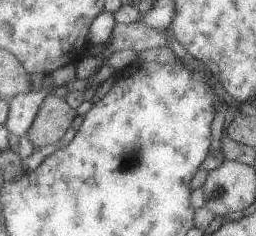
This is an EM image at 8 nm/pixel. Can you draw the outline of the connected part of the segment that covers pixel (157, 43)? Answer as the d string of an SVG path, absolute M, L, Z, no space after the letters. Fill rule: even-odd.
M139 20L127 25L115 23L112 43L105 48L105 53L114 54L121 50L141 53L150 49L160 49L161 47L169 47L167 31L150 28Z

